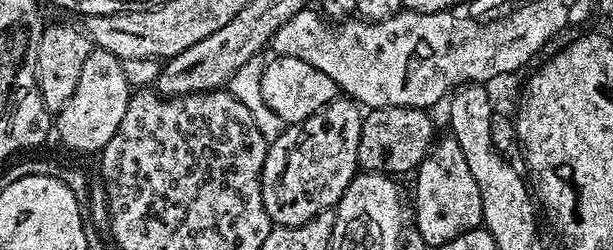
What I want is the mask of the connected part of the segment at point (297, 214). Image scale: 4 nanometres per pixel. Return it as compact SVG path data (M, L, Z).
M339 97L312 117L291 123L267 146L262 170L264 209L271 224L299 227L316 213L329 211L359 174L358 150L364 111L349 97Z

